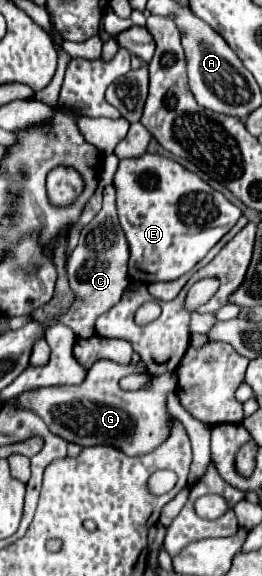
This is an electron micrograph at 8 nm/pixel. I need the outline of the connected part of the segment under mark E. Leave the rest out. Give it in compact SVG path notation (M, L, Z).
M160 154L120 160L114 188L118 218L130 244L128 276L140 284L170 282L190 272L242 216L222 192Z

